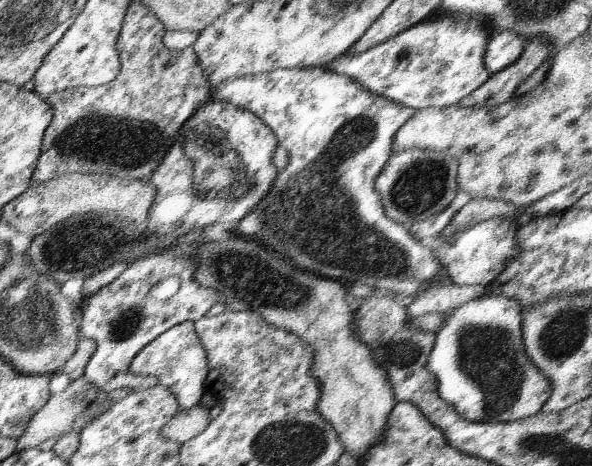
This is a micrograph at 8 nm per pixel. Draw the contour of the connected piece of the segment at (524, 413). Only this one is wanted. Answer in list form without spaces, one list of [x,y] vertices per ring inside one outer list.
[[[501,295],[482,296],[449,310],[433,334],[425,368],[437,383],[438,397],[460,418],[471,423],[508,423],[537,414],[549,395],[547,379],[526,359],[521,346],[521,307],[516,300]]]

